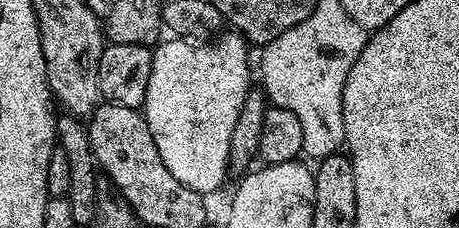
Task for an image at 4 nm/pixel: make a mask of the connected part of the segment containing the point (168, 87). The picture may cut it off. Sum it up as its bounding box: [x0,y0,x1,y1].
[143,30,251,194]

